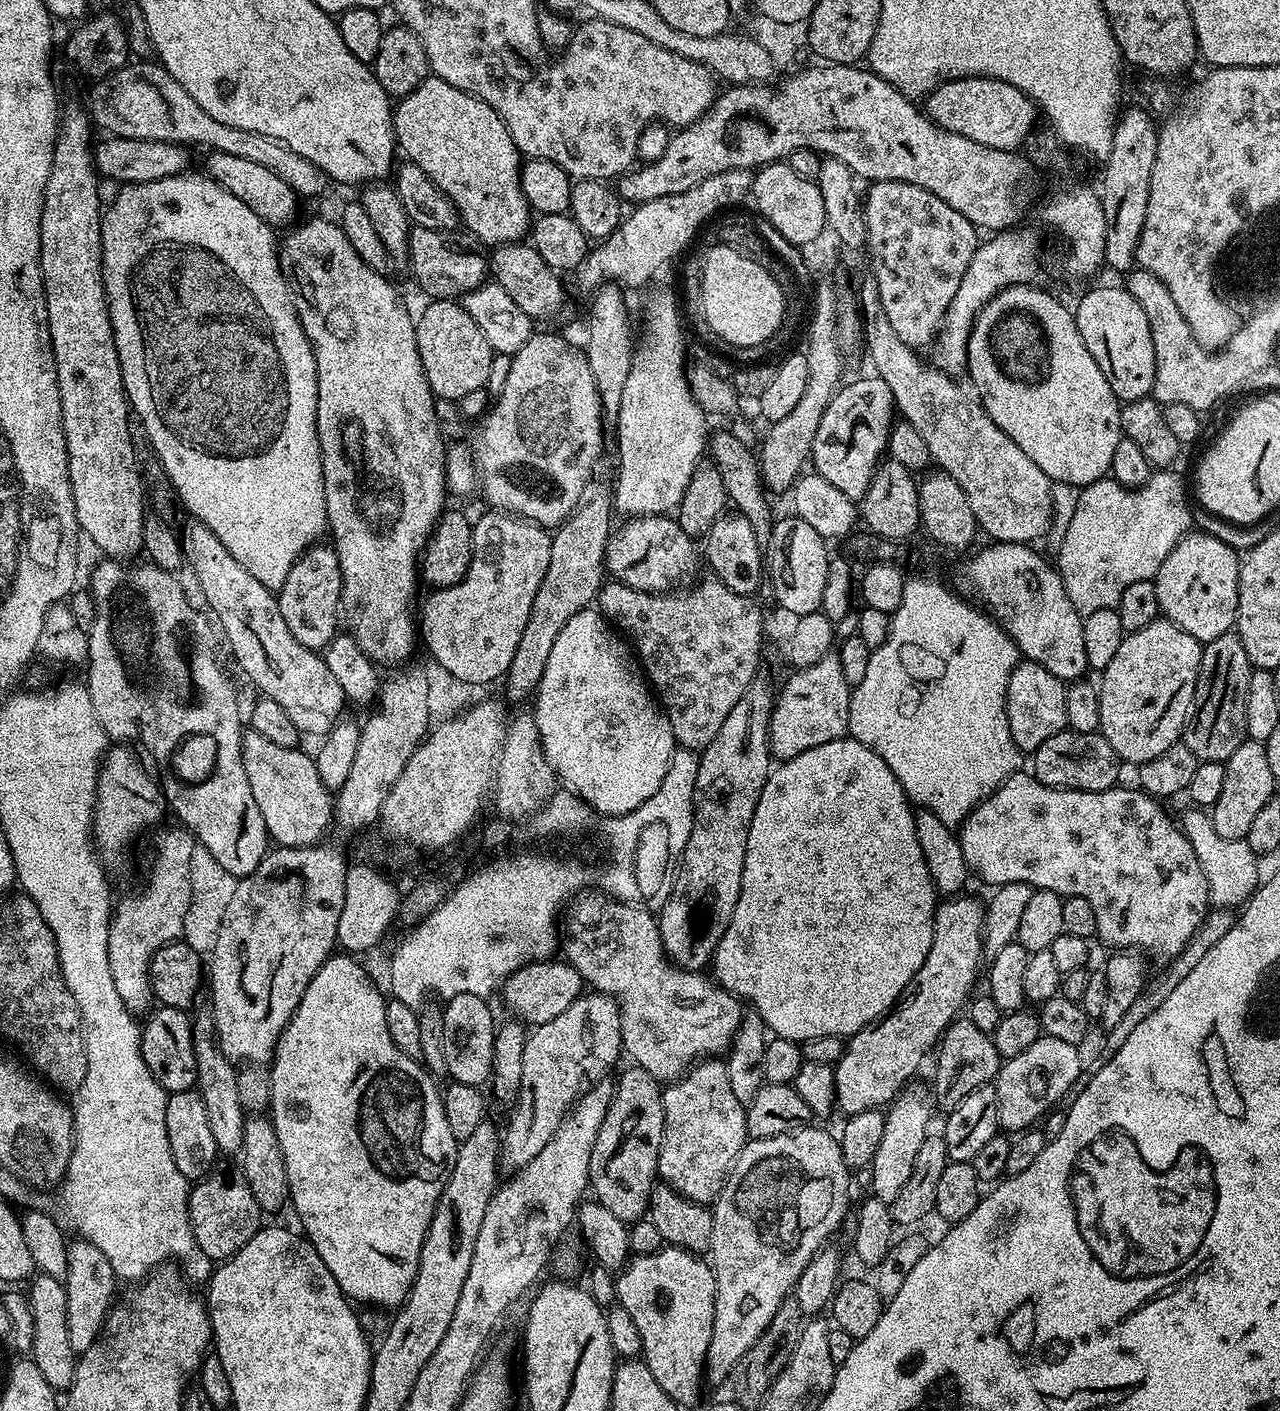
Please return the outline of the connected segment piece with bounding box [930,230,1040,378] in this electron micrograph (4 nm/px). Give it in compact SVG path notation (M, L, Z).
M1000 230L989 235L992 237L977 247L974 258L970 258L970 266L966 266L962 286L958 286L958 294L954 294L954 302L950 302L946 310L942 330L937 332L931 349L931 363L947 376L960 378L965 375L968 366L968 335L982 306L986 306L986 302L990 302L990 298L994 298L1004 288L1015 284L1032 284L1040 272L1039 238L1032 232L1016 231Z

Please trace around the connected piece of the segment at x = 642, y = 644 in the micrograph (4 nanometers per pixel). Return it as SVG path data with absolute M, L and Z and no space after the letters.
M707 579L689 596L634 592L625 584L608 582L601 587L598 597L600 615L630 641L657 701L667 711L677 745L693 750L702 750L712 741L714 734L722 730L726 714L746 694L746 686L758 674L756 667L760 664L760 646L764 642L764 620L755 599L734 594L721 580Z

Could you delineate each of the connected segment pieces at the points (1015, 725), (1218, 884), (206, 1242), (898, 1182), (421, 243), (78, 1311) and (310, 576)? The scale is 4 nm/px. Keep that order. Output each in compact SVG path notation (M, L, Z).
M1021 659L1010 674L1008 693L1004 703L1004 713L1010 722L1010 738L1020 747L1021 753L1035 752L1046 738L1068 728L1066 718L1066 684L1042 665L1032 660Z
M1192 810L1182 819L1184 837L1194 846L1194 854L1198 858L1198 866L1202 866L1202 874L1208 887L1208 902L1213 909L1236 910L1247 903L1261 883L1258 853L1250 850L1247 839L1235 840L1222 838L1218 830L1214 830L1211 815L1204 810Z
M228 1168L222 1169L221 1172L213 1170L195 1181L188 1193L188 1221L192 1227L196 1245L202 1250L202 1254L209 1256L213 1262L227 1260L242 1246L246 1246L246 1242L250 1242L250 1238L254 1238L254 1234L262 1227L262 1220L260 1220L262 1213L254 1198L254 1190L250 1190L243 1171L235 1171L231 1172Z
M905 1087L904 1091L892 1101L886 1112L886 1130L882 1134L882 1142L878 1142L878 1154L874 1154L870 1165L872 1172L872 1192L875 1199L891 1206L894 1198L898 1198L902 1186L906 1186L910 1178L910 1170L914 1170L914 1158L922 1146L924 1137L929 1135L928 1123L934 1113L934 1096L924 1088Z
M413 227L408 234L408 262L407 267L412 268L412 276L416 284L424 292L429 292L432 298L460 298L466 292L473 292L485 284L490 276L490 260L487 255L479 252L479 247L471 248L462 237L456 236L455 231L440 231Z
M76 1238L76 1241L73 1239L68 1246L68 1275L63 1281L68 1307L66 1327L70 1333L70 1346L79 1354L86 1351L96 1341L101 1328L104 1327L104 1319L107 1318L117 1299L118 1277L116 1271L110 1266L106 1254L102 1254L102 1250L98 1250L96 1246L89 1244L83 1238Z
M317 542L296 559L296 565L286 574L286 582L278 589L278 599L282 618L290 626L290 634L302 646L313 650L322 650L338 634L336 619L342 616L342 574L335 547Z

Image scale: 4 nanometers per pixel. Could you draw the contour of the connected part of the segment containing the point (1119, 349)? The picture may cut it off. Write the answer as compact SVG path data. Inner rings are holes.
M1127 287L1090 289L1074 304L1074 315L1078 334L1082 334L1082 342L1086 342L1086 350L1090 350L1102 374L1106 374L1110 390L1114 390L1116 397L1127 402L1149 395L1156 369L1150 322L1146 322L1146 310L1138 306Z

